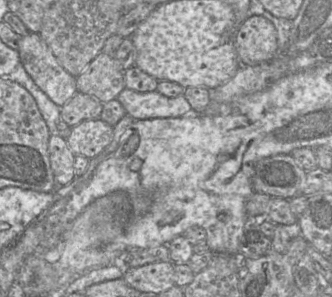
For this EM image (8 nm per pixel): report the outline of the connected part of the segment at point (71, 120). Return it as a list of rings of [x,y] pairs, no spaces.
[[[77,91],[74,96],[60,108],[61,119],[70,127],[85,120],[98,119],[103,103],[97,98]]]

